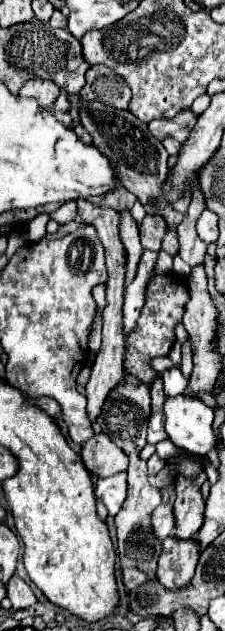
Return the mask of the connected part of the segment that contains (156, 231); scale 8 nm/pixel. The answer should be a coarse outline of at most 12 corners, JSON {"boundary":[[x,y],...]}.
{"boundary":[[158,214],[140,222],[142,248],[158,252],[166,222]]}

